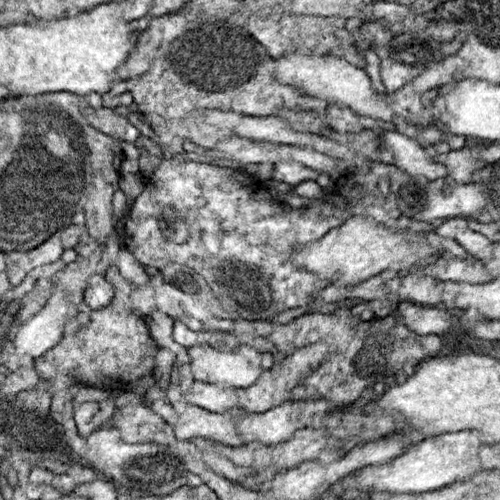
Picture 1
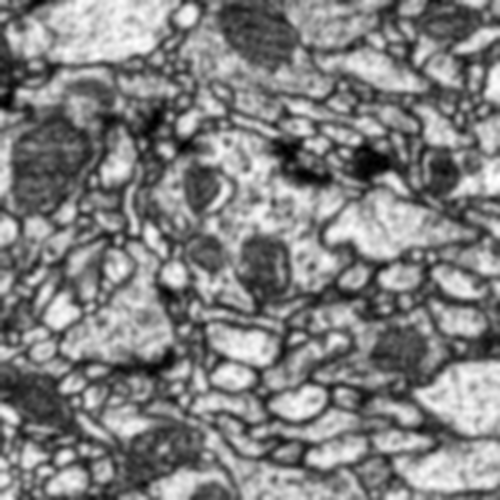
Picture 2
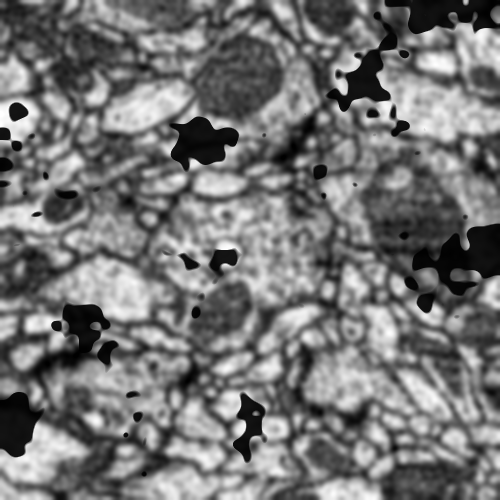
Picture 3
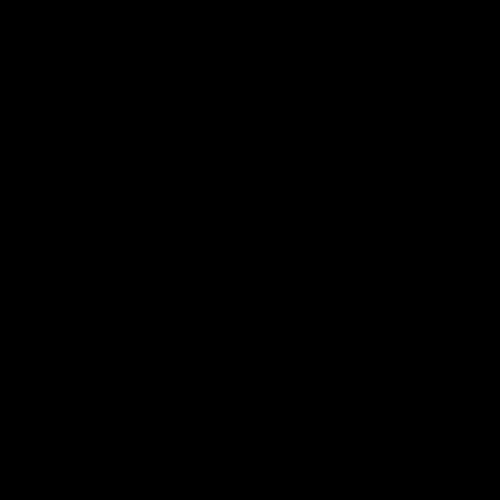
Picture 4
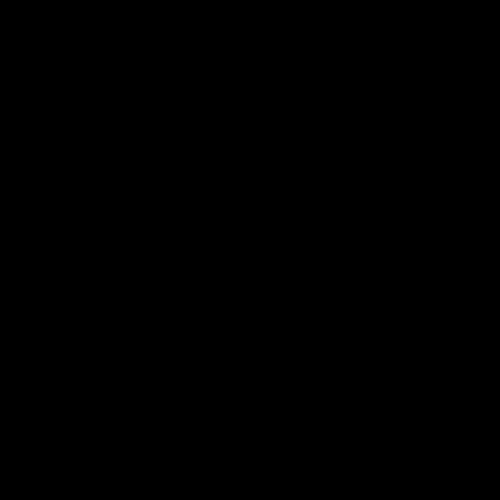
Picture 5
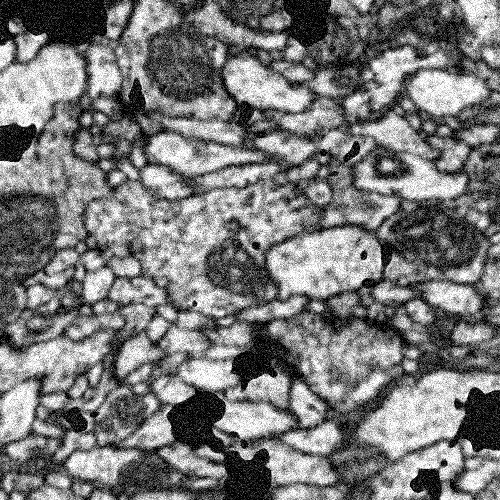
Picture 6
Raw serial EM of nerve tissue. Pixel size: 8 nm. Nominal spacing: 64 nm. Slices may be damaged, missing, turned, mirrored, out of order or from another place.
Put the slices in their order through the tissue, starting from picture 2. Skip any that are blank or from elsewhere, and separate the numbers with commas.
2, 1, 3, 6

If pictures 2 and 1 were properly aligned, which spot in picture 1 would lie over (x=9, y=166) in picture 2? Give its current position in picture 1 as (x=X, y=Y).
(x=0, y=201)

